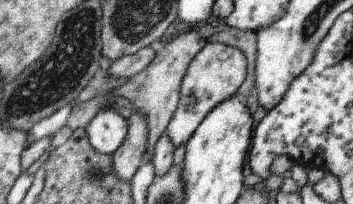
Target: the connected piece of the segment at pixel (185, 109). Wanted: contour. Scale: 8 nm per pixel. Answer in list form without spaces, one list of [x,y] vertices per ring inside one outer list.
[[[209,42],[199,49],[185,68],[185,74],[179,84],[177,106],[166,126],[165,134],[167,134],[167,140],[173,144],[173,148],[187,142],[202,118],[205,118],[223,100],[236,94],[237,88],[245,80],[246,72],[245,56],[241,50],[233,46],[221,42]]]

